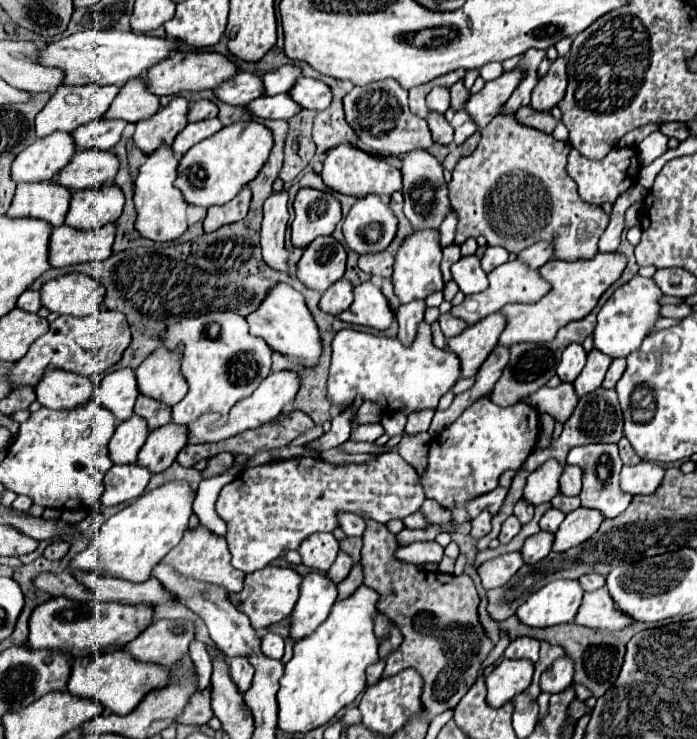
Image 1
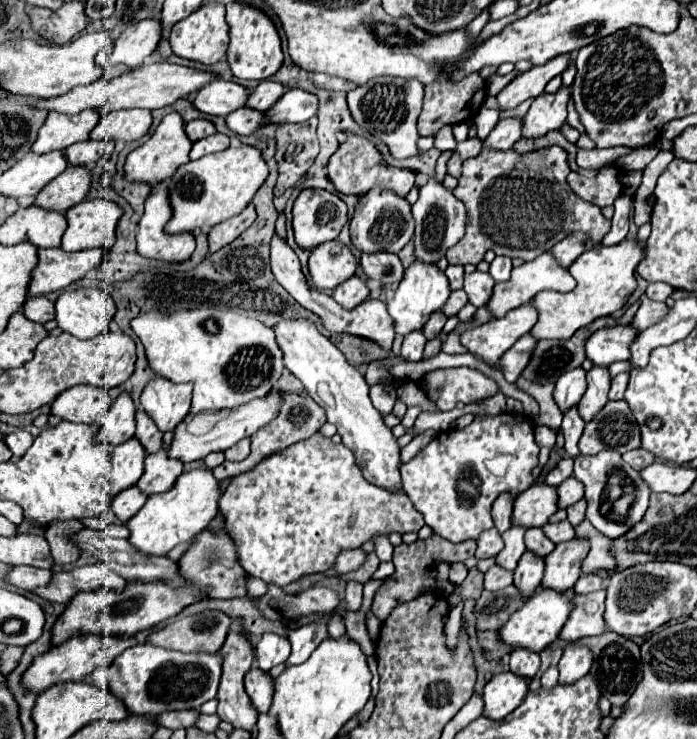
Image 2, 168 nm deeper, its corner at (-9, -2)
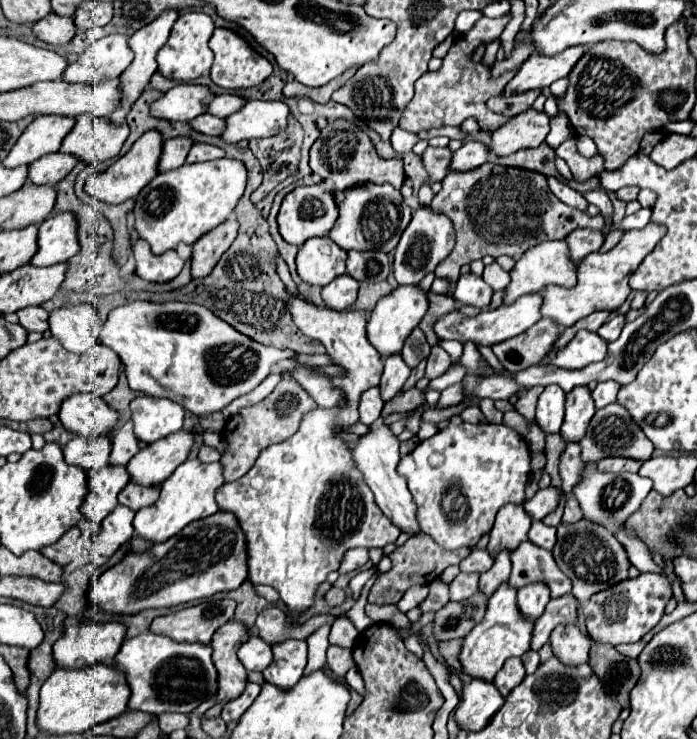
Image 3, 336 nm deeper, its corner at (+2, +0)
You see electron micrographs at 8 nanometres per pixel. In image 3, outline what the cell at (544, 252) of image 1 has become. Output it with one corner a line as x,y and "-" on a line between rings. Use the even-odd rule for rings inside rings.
584,228
584,230
576,230
572,234
568,234
566,242
570,246
570,254
572,260
580,262
584,260
588,254
598,252
600,246
604,244
604,232
602,230
592,230
592,228

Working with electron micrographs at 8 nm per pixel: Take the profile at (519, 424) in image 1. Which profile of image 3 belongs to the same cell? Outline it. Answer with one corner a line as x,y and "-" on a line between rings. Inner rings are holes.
450,424
446,430
436,432
432,438
418,444
418,448
402,456
398,472
408,480
408,490
418,504
418,520
424,534
432,536
436,544
448,550
462,546
474,548
478,540
492,530
496,512
506,504
526,502
526,482
530,476
530,450
524,438
504,424

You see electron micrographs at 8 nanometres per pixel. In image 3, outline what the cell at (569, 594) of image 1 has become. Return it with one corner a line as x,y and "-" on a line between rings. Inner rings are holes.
508,582
502,584
496,590
496,596
488,602
486,614
482,622
474,626
474,630
464,638
462,650
460,650
460,664
462,672
480,678
484,682
492,682
496,672
504,666
504,662
512,656
522,656
530,650
530,638
532,638
532,624
516,612
517,590
512,588

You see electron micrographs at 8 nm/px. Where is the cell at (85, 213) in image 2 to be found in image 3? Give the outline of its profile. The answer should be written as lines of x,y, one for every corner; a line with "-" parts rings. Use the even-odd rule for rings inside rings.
54,214
38,228
38,252
32,256
32,266
52,266
68,262
80,246
76,246
76,218
72,214

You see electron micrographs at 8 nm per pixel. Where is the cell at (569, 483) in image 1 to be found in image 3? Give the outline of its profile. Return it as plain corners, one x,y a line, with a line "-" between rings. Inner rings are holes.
552,486
538,490
526,504
524,510
532,516
532,520
542,520
546,514
550,514
560,502
560,492

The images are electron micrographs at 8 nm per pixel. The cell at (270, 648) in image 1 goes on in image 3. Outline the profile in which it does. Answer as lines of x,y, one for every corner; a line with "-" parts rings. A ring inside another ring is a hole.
252,636
248,642
244,642
240,646
238,660
244,664
246,670
258,670
258,672
262,672
272,662
272,646
266,644
262,638

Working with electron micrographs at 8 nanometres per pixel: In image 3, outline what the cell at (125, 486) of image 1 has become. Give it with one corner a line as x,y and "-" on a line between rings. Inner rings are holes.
116,506
112,516
104,520
100,534
94,538
94,546
100,556
110,558
122,544
126,544
132,538
134,534
132,518
134,518
134,512
130,508

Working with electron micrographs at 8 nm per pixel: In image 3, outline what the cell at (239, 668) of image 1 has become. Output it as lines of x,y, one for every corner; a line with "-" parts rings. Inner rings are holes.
246,684
246,690
238,696
238,698
234,698
234,700
230,700
226,706
224,706
224,710
222,710
222,720
224,722
236,722
248,708
250,708
250,704
252,704
252,700
256,700
256,696
260,694
260,686
258,684

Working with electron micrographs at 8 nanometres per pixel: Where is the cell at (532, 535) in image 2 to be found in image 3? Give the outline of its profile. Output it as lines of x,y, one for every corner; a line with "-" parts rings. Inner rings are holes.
532,542
520,544
516,552
510,556
512,560
512,574
510,586
520,590
534,582
544,582
550,588
550,598
558,598
570,592
570,580
560,572
552,554
544,548
536,548

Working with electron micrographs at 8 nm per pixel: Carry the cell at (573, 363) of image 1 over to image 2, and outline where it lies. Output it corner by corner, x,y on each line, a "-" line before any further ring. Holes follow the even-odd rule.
579,366
579,368
573,368
569,372
565,372
559,380
557,380
557,386
555,386
555,402
559,404
561,410
567,410
575,404
579,404
583,392
585,392
585,370

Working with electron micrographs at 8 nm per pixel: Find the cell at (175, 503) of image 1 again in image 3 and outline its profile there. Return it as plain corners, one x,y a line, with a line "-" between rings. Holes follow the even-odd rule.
188,458
182,462
174,474
162,484
160,488
160,498
152,508
142,508
142,512
136,512
134,516
134,530
138,536
150,542
164,542
176,532
180,532
186,524
212,516
218,508
214,500
214,492
224,484
222,476
222,464
204,464
198,458

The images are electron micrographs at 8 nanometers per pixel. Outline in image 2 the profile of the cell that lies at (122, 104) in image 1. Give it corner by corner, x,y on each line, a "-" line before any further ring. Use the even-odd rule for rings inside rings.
143,108
107,112
101,116
99,124
91,132
91,138
111,142
131,142
145,136
151,128
151,122
153,122
151,110

